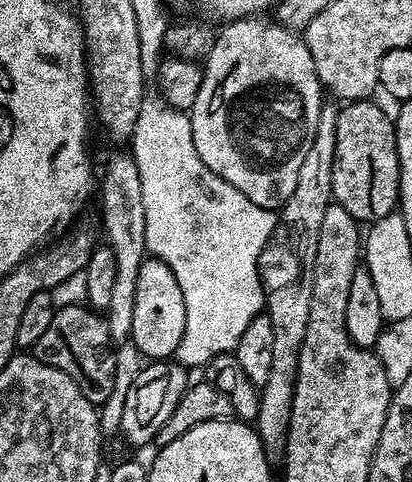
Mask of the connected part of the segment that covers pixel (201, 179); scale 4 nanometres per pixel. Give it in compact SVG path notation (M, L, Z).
M160 96L142 99L132 139L132 153L142 185L146 253L150 258L158 258L168 264L182 293L184 336L180 336L176 358L187 368L202 368L216 356L233 352L240 336L244 336L244 328L252 324L257 314L263 313L264 289L258 278L257 260L273 237L280 218L273 210L254 206L244 192L232 188L232 184L224 182L219 174L207 168L196 152L196 144L192 144L189 113L170 106Z

